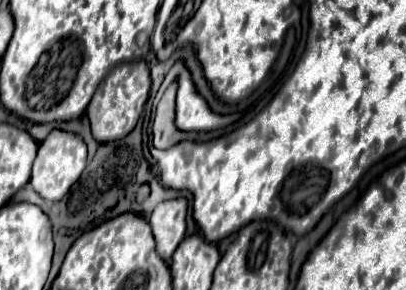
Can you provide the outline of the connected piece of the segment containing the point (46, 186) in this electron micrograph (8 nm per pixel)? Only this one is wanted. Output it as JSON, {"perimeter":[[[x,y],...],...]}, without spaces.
{"perimeter":[[[53,129],[45,141],[39,143],[39,153],[33,163],[33,175],[31,185],[33,189],[47,201],[61,201],[71,185],[81,177],[83,169],[87,165],[87,145],[79,135]]]}

